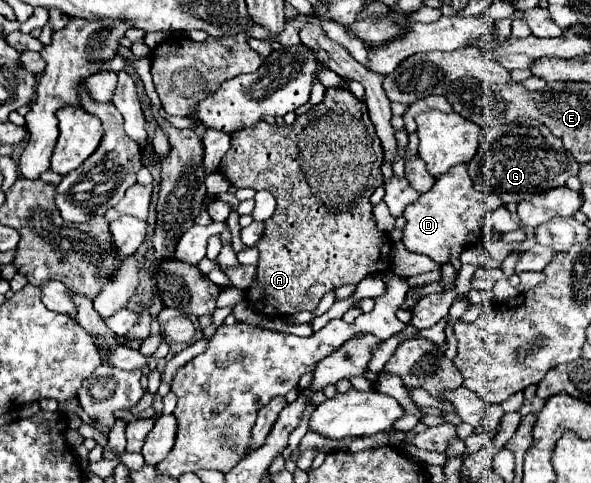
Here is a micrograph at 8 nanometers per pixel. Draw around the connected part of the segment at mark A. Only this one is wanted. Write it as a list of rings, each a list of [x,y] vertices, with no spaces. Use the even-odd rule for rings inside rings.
[[[327,88],[323,102],[297,116],[293,126],[271,126],[265,120],[259,120],[255,126],[231,134],[231,148],[219,164],[221,174],[237,188],[267,190],[277,200],[275,214],[265,222],[265,232],[255,244],[259,250],[257,278],[245,292],[253,310],[267,318],[315,310],[319,300],[333,288],[343,284],[357,286],[365,276],[381,274],[391,268],[391,238],[385,238],[385,232],[377,228],[373,206],[369,202],[373,190],[383,186],[381,164],[383,146],[373,132],[367,106],[359,102],[347,88]],[[309,176],[369,176],[369,180],[365,180],[365,188],[361,188],[361,200],[357,200],[357,204],[349,204],[349,208],[341,208],[341,212],[329,212],[329,208],[321,208],[321,200],[313,200]]]

